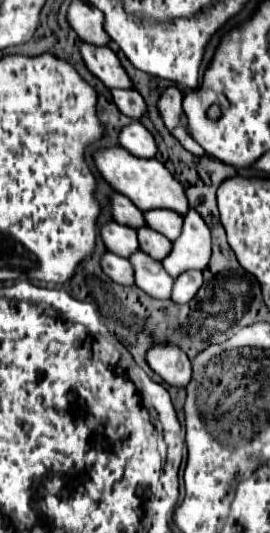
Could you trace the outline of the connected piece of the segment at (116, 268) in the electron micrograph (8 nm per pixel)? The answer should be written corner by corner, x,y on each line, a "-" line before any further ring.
105,253
103,259
101,259
101,265
103,265
103,271
119,285
135,285
135,273
133,273
133,267
131,263
127,263
127,259
119,257
119,255
113,255
113,253

